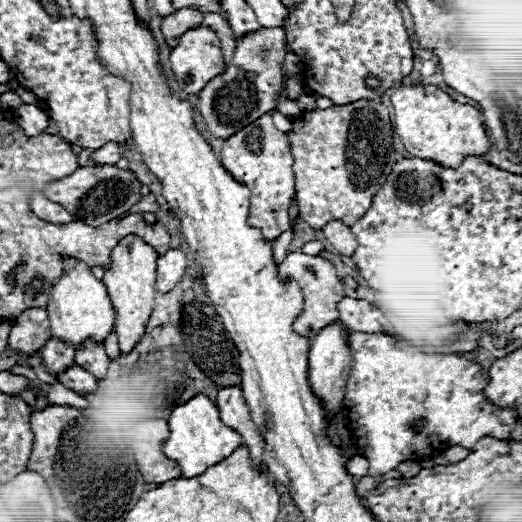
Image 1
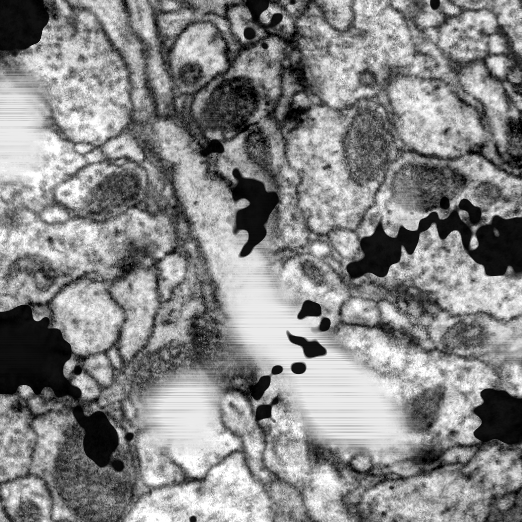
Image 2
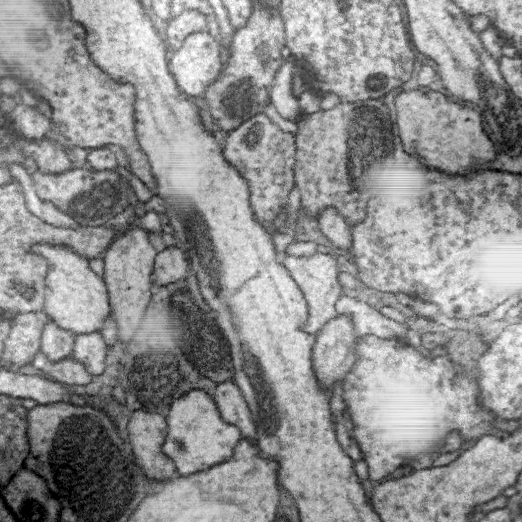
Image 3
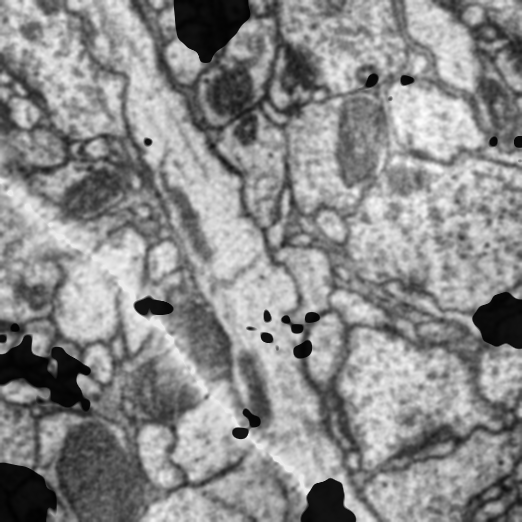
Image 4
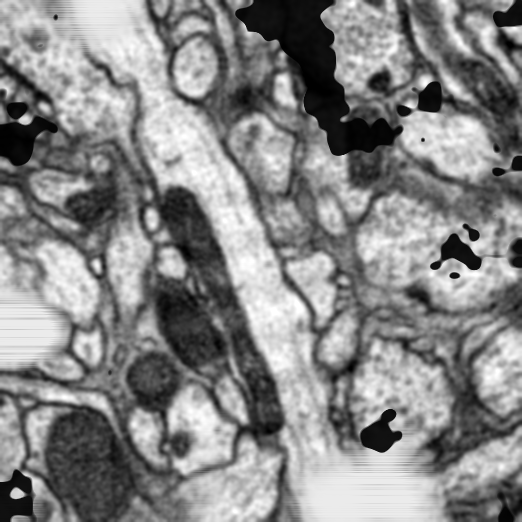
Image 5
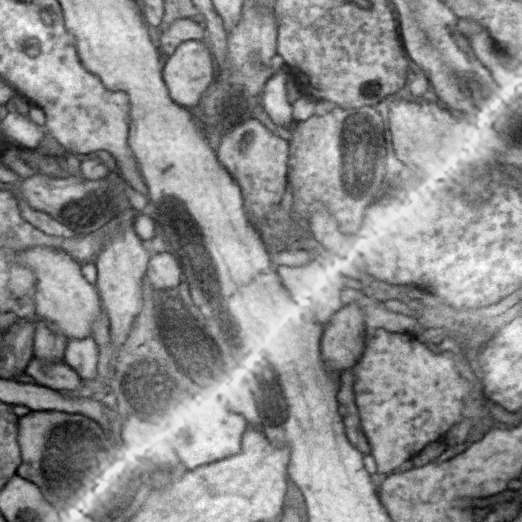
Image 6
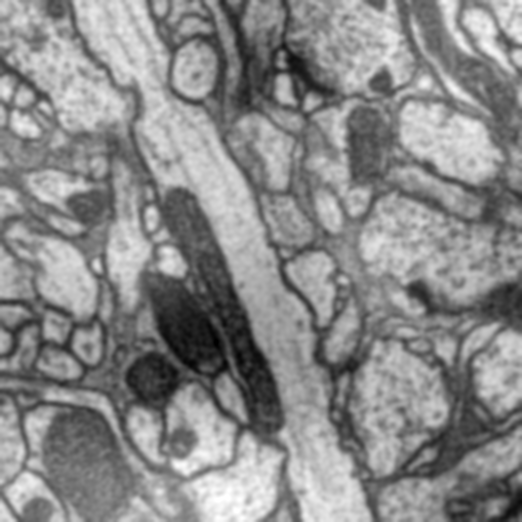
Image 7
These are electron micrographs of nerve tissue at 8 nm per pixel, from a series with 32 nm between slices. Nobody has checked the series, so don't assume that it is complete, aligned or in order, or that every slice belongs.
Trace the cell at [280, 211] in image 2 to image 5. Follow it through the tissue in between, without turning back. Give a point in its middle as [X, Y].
[254, 141]

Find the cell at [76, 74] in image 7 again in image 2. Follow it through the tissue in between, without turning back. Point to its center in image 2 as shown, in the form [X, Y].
[72, 67]

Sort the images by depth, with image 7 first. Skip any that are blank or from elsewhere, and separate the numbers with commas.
7, 5, 6, 3, 4, 1, 2

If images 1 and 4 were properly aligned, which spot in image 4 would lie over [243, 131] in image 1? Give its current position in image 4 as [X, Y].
[236, 123]

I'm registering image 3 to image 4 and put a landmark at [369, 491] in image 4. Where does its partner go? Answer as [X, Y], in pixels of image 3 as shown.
[376, 499]

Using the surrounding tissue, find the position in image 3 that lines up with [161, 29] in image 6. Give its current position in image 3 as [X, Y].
[168, 22]

